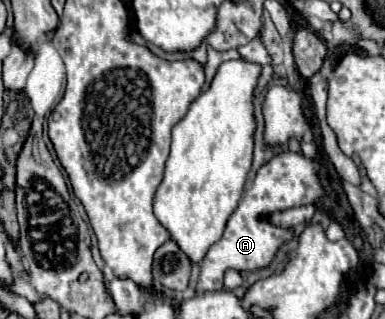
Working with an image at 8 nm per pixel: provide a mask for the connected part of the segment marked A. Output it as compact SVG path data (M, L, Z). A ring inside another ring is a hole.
M291 151L273 157L267 165L263 165L257 171L255 181L247 187L239 207L229 217L223 237L215 245L211 245L207 257L201 263L199 283L197 283L195 291L197 293L221 291L223 289L223 273L227 269L255 271L255 269L267 267L273 261L275 251L281 247L281 243L291 239L291 231L275 227L267 221L261 221L259 215L289 209L289 207L299 207L305 203L315 203L321 195L323 195L323 187L319 183L313 161L309 161L305 155L291 153Z

